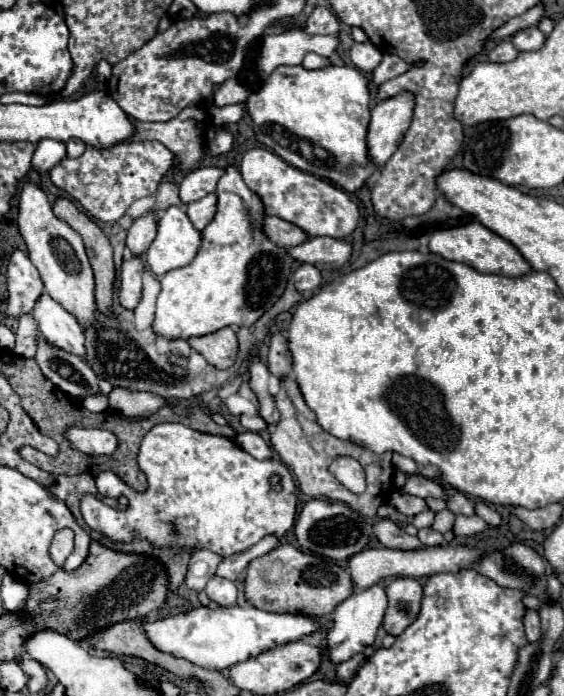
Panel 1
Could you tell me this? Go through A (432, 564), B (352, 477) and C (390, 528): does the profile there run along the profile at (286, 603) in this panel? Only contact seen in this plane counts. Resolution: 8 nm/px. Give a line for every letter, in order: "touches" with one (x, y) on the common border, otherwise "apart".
A: touches (350, 579)
B: apart
C: apart

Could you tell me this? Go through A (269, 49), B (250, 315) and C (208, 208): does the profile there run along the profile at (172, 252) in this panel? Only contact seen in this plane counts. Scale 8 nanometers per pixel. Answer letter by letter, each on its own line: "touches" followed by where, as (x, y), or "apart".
A: apart
B: touches (189, 262)
C: touches (190, 220)

